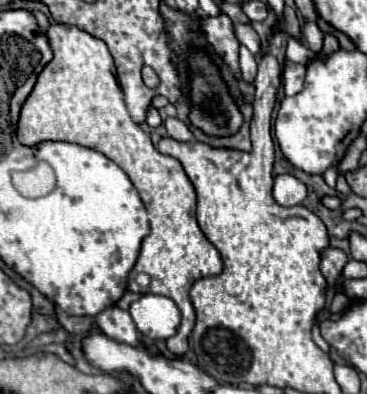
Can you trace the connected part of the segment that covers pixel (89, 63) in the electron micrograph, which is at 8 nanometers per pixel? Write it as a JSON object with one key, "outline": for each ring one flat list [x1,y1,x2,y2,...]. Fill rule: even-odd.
{"outline":[[51,24,47,28,47,38,53,50,53,60,43,68,35,88,21,108,17,138,23,146,35,146,45,140,63,140,93,148,113,160,129,176,149,212,151,230,144,238,137,264,129,274,129,290,161,294,177,304,183,316,181,328,167,340,167,348,181,358,189,350,187,338,195,326,189,288,195,280,215,276,223,268,217,248,205,238,195,220,195,188,179,160,157,152,149,134,131,120,107,44,69,24],[139,272,145,272,151,278,147,288,141,288,135,282]]}

